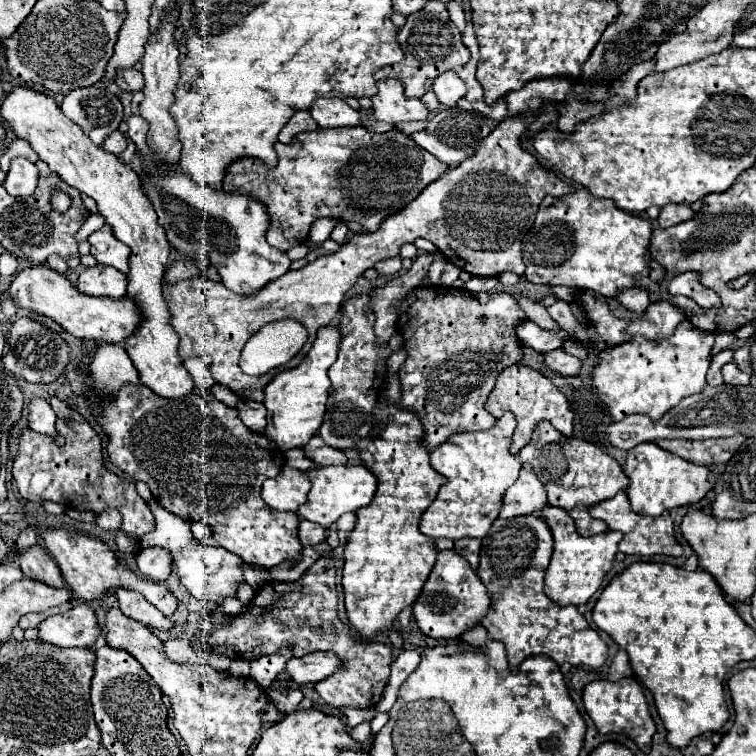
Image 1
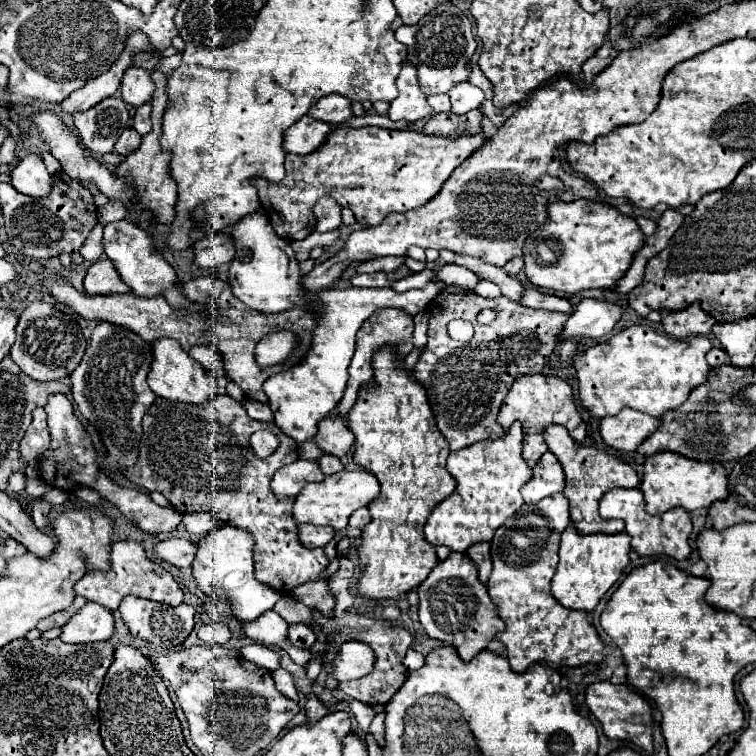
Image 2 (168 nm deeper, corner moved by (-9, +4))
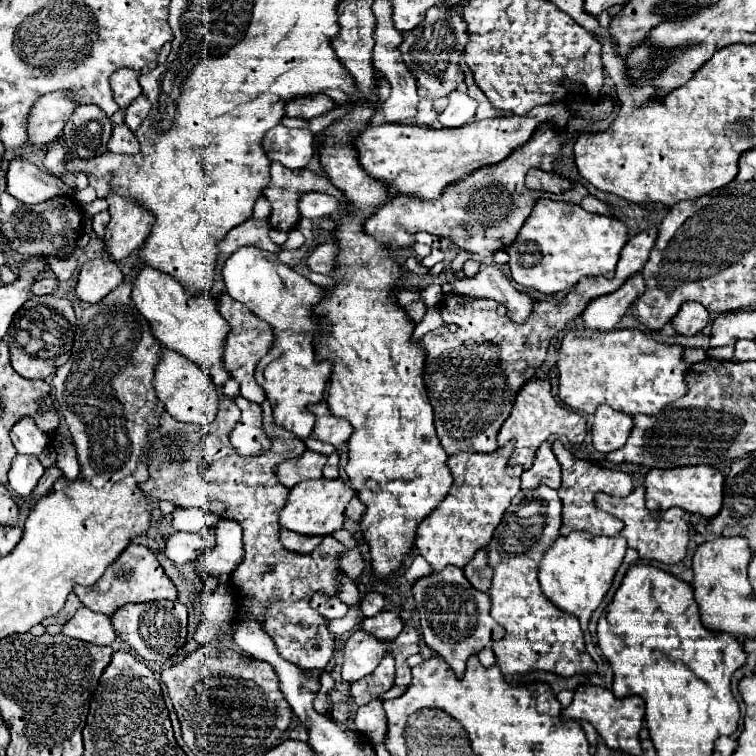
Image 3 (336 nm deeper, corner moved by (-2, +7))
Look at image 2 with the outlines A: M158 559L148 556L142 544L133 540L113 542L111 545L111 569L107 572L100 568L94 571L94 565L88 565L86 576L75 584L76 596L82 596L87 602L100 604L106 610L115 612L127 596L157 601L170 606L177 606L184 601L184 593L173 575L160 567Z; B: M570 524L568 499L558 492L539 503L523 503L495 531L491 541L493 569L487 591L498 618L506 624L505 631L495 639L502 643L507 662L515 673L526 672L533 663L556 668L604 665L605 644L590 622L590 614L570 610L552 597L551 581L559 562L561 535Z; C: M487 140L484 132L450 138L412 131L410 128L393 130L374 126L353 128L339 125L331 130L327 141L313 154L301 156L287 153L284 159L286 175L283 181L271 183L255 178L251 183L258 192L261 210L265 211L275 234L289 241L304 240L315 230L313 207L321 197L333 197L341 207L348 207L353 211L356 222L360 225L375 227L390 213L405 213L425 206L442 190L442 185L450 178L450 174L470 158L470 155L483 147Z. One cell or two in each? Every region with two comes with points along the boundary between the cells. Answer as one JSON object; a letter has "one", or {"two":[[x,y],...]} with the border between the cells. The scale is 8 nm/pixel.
{"A":"one","B":"one","C":"one"}

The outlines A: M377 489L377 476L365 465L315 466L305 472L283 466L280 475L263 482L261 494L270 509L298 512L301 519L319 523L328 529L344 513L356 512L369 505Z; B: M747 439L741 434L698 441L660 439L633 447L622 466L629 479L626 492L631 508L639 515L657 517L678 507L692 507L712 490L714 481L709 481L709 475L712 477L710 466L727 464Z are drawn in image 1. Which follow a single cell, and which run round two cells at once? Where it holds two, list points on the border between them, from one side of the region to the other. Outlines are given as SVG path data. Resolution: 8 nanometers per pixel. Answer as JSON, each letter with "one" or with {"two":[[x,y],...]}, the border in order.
{"A":{"two":[[304,472],[311,485],[306,501],[298,511]]},"B":{"two":[[656,444],[690,462],[709,466]]}}

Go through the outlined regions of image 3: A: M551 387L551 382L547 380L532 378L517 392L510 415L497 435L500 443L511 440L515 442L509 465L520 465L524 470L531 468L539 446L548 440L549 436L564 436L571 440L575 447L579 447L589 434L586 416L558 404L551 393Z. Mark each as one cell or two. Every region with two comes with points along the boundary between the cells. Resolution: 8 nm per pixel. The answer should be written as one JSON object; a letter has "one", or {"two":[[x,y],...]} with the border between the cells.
{"A":"one"}

